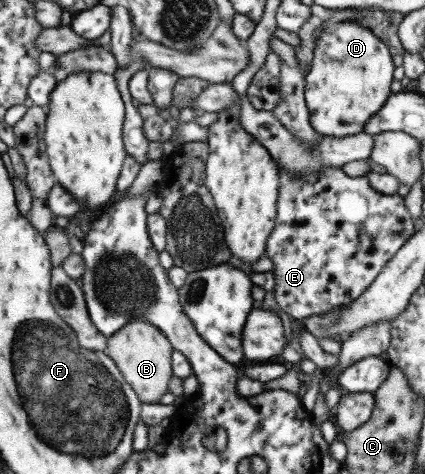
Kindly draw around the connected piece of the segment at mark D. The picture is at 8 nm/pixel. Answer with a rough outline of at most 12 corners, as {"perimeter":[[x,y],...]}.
{"perimeter":[[325,26],[304,74],[315,133],[364,131],[391,94],[387,46]]}

